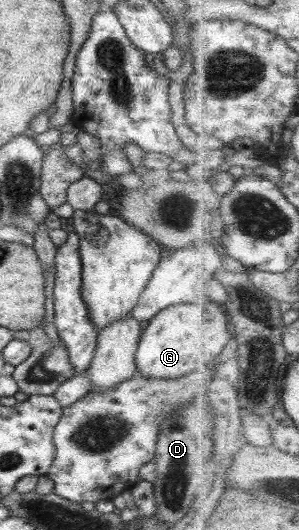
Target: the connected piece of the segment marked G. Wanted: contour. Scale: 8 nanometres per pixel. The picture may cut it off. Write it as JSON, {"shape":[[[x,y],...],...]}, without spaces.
{"shape":[[[217,291],[197,303],[170,305],[143,324],[134,353],[137,375],[147,379],[175,379],[194,371],[208,371],[232,337],[229,315]]]}

